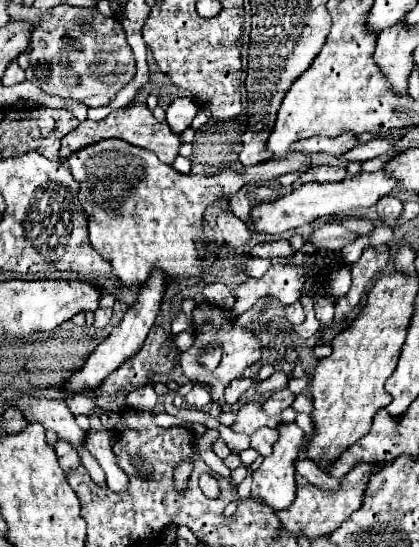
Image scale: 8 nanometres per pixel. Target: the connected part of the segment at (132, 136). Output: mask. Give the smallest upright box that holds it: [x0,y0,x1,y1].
[58,103,180,163]

